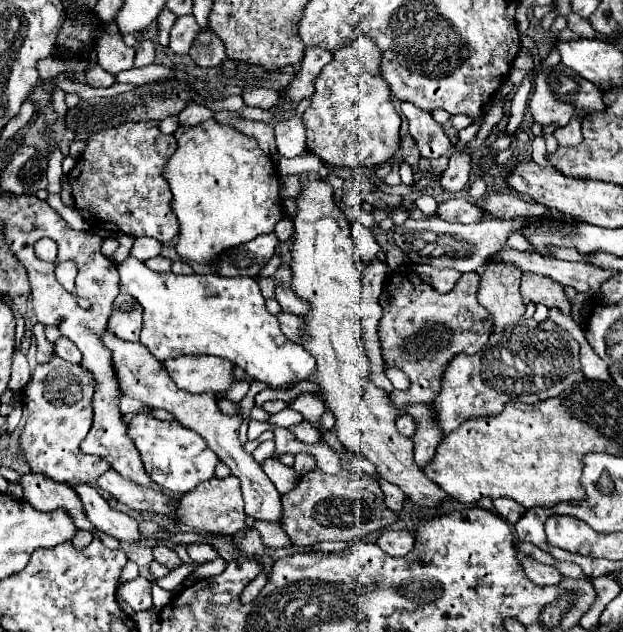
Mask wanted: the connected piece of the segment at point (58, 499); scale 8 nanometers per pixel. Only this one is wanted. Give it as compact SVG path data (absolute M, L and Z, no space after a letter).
M24 474L18 478L18 484L22 486L24 500L30 502L36 510L50 512L62 508L70 514L70 518L74 518L74 526L80 526L82 530L94 534L95 527L84 516L82 502L78 500L78 494L74 494L72 486L54 482L42 474Z

